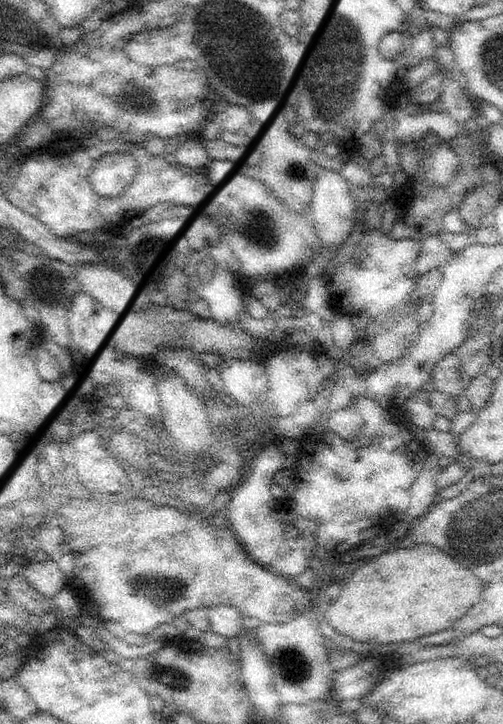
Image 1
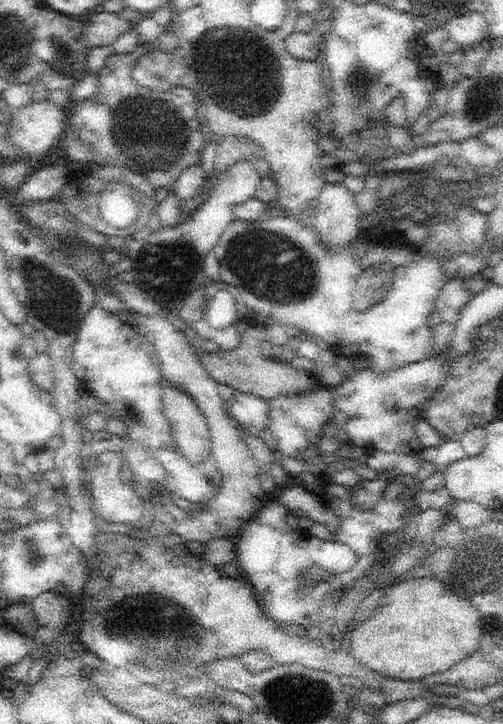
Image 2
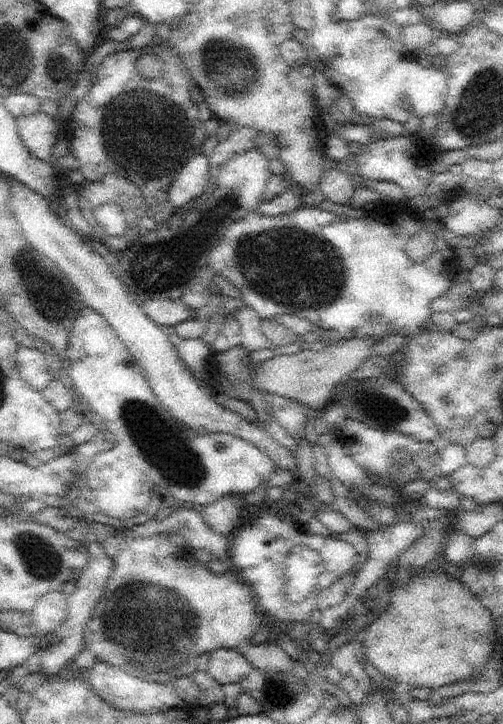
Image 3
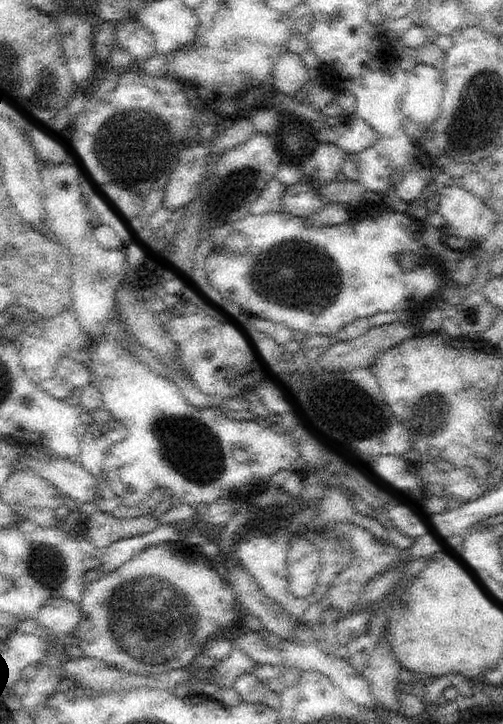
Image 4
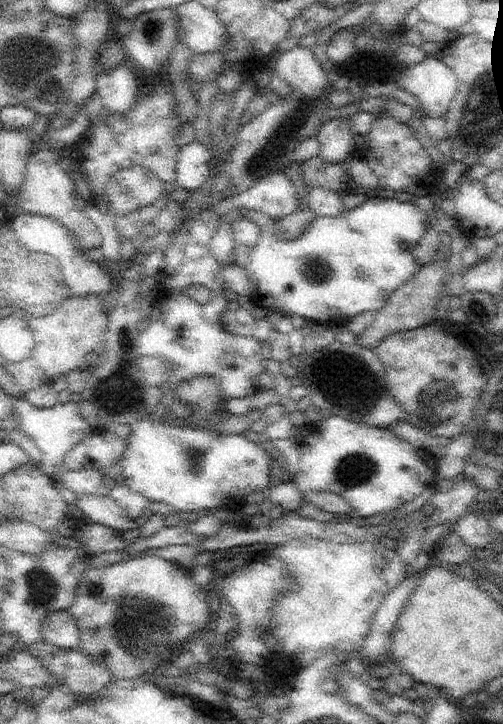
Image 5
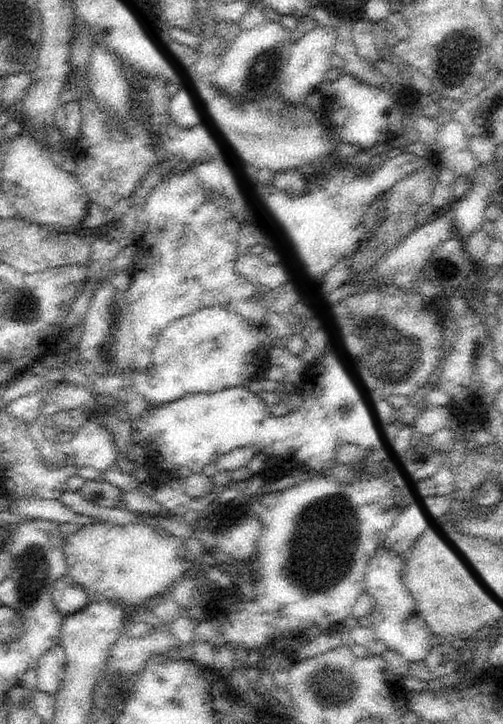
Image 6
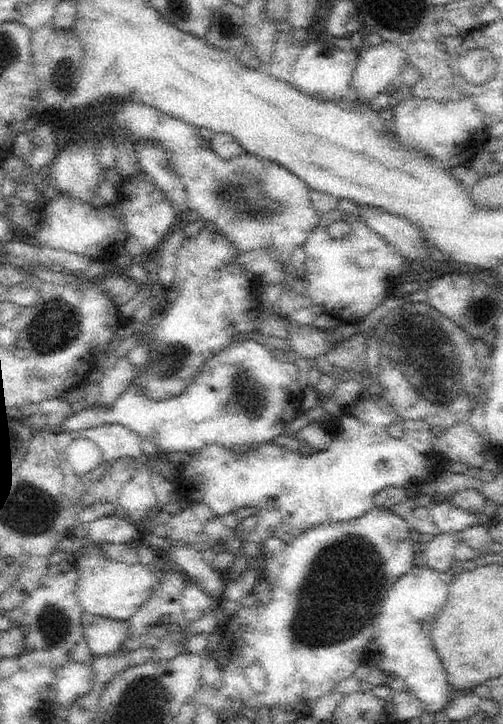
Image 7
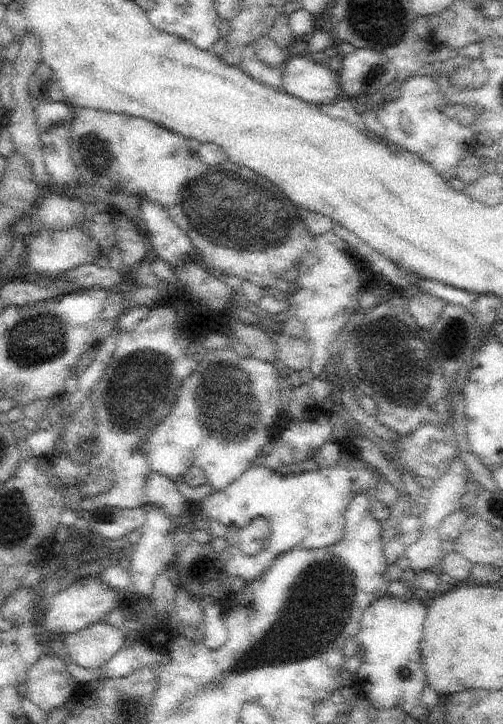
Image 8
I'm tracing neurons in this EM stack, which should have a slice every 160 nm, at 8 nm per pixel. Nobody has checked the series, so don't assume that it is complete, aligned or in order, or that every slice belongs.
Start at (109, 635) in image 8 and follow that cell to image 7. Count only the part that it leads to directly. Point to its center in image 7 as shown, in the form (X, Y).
(105, 636)

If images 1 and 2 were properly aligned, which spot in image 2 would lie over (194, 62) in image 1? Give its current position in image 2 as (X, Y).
(197, 94)

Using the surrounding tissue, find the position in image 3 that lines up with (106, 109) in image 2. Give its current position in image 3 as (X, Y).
(101, 108)

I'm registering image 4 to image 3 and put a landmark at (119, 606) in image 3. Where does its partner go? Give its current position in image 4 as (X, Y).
(124, 601)

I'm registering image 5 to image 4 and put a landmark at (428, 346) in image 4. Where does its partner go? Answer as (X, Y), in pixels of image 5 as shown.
(439, 334)

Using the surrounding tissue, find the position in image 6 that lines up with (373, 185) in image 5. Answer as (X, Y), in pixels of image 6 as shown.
(330, 145)

